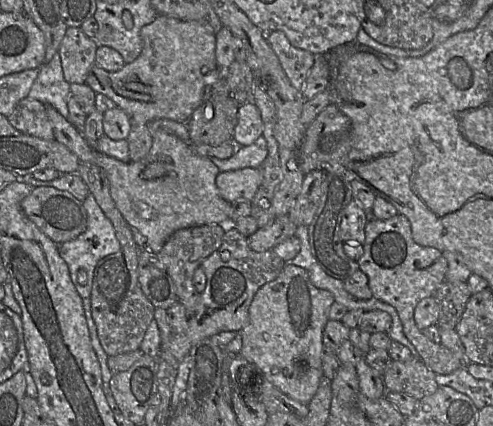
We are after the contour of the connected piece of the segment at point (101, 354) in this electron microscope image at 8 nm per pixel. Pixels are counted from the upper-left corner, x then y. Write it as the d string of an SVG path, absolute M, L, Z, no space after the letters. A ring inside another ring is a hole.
M88 193L84 201L82 202L83 206L87 213L87 226L83 233L81 233L75 239L66 241L64 243L58 244L58 249L60 256L66 262L72 281L76 287L77 292L82 298L84 313L90 333L91 343L93 349L96 353L98 361L100 363L102 381L103 381L103 391L104 394L109 391L110 388L110 380L114 375L108 366L108 355L103 349L100 340L97 335L97 327L92 318L91 314L91 290L92 290L92 282L94 277L94 269L102 258L116 253L120 249L120 243L116 237L114 227L111 221L106 217L100 206L97 204L94 196L91 193ZM80 269L85 270L87 275L87 283L86 285L81 285L77 282L77 274Z

